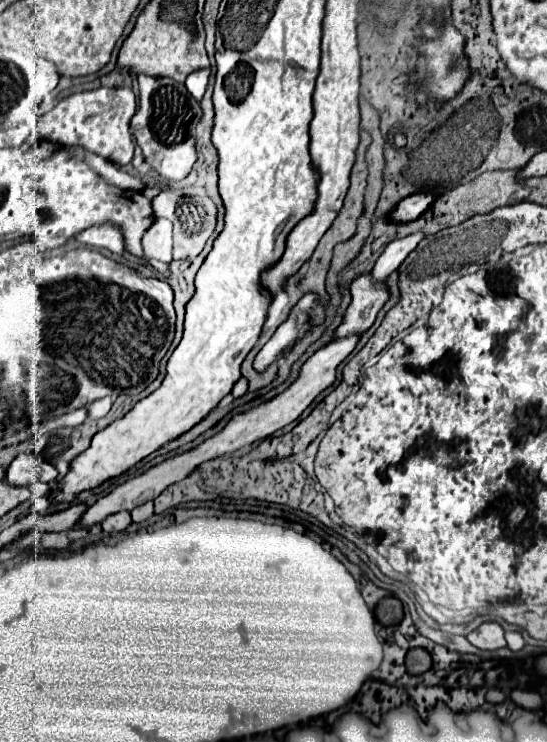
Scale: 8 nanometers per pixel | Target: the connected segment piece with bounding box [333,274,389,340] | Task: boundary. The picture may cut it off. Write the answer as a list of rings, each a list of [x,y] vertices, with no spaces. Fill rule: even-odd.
[[[367,274],[367,276],[359,276],[351,284],[351,296],[353,296],[351,304],[343,316],[343,322],[335,330],[333,340],[367,332],[373,326],[381,306],[387,302],[389,292],[385,284],[375,284]]]

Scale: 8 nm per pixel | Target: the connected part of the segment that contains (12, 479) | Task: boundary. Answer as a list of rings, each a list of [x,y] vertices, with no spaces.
[[[19,454],[7,468],[5,480],[13,486],[29,486],[37,480],[37,454]]]

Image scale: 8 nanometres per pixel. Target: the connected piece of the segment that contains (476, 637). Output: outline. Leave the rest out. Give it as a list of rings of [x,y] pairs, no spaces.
[[[483,622],[467,636],[467,640],[481,650],[497,650],[505,646],[505,632],[497,622]]]

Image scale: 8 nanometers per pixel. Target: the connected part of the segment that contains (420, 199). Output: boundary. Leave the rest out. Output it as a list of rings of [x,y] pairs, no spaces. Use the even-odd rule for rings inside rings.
[[[411,194],[405,200],[401,200],[389,214],[387,220],[389,222],[409,222],[415,220],[417,216],[421,216],[421,212],[425,212],[425,208],[429,208],[429,204],[435,200],[435,196],[425,196],[425,194]]]

